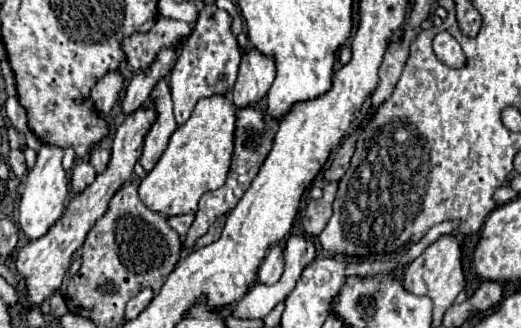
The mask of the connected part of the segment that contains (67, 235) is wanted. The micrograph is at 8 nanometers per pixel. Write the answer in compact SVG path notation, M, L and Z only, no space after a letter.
M141 107L139 111L127 115L127 119L121 123L121 127L115 133L113 139L113 149L111 149L111 161L107 165L107 169L103 173L99 173L95 177L95 181L81 193L77 193L69 207L65 209L63 217L39 239L29 241L17 255L17 273L21 273L25 277L27 283L27 307L35 307L41 305L49 295L53 295L61 285L63 285L63 277L65 271L71 263L73 253L83 245L87 233L93 229L95 221L107 211L107 205L111 201L111 197L119 191L119 187L127 181L127 177L133 173L133 165L139 161L141 157L141 149L143 149L143 137L149 131L151 123L155 121L155 111L153 107Z

